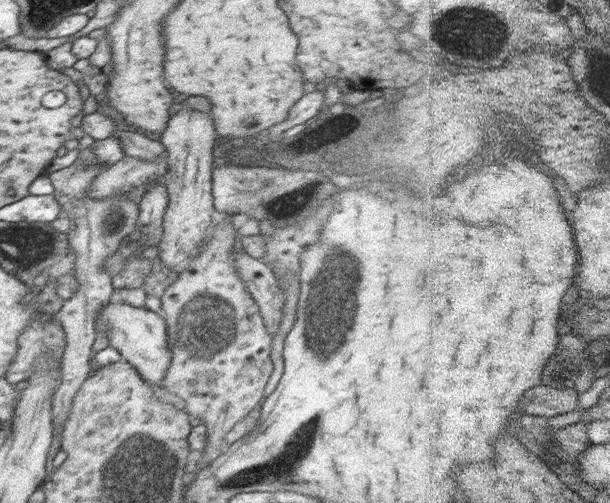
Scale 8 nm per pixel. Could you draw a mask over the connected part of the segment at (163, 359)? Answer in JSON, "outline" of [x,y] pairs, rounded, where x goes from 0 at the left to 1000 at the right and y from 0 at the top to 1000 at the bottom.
{"outline":[[[170,604],[159,618],[156,648],[159,658],[170,658],[179,674],[179,688],[197,700],[200,714],[218,726],[231,750],[252,773],[259,773],[267,759],[284,718],[274,664],[274,640],[264,624],[257,624],[239,610],[221,610],[213,604]]]}

